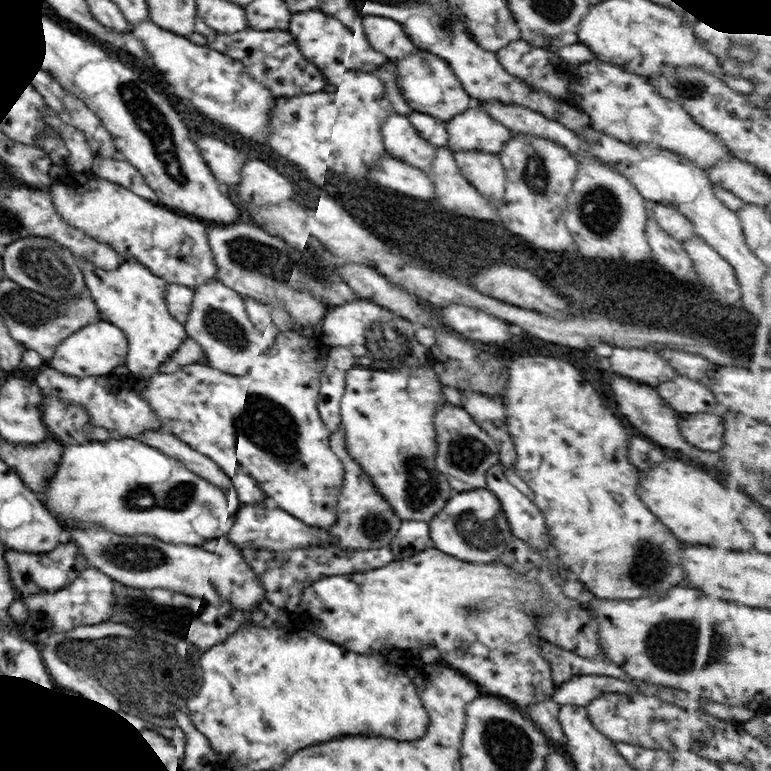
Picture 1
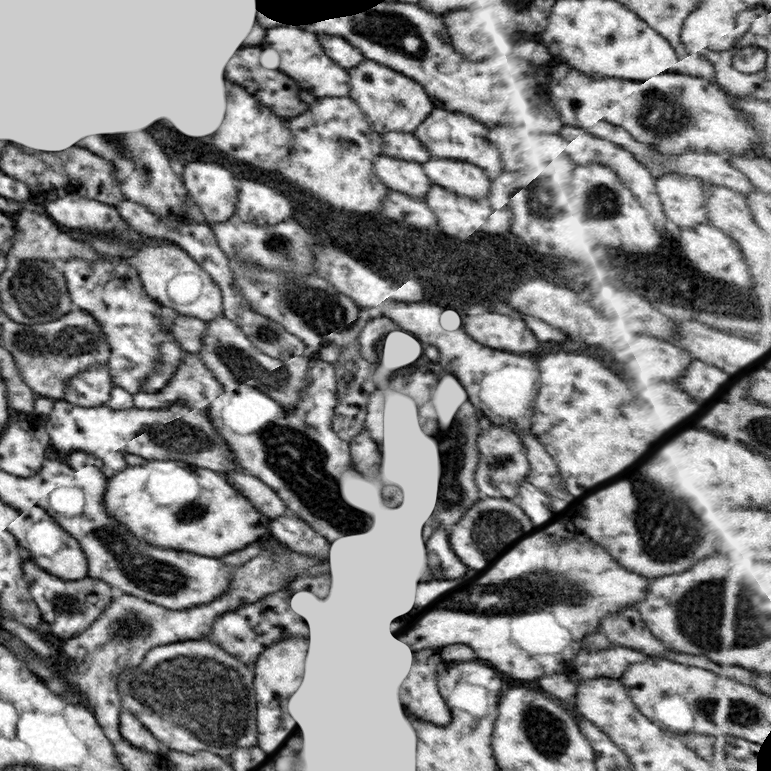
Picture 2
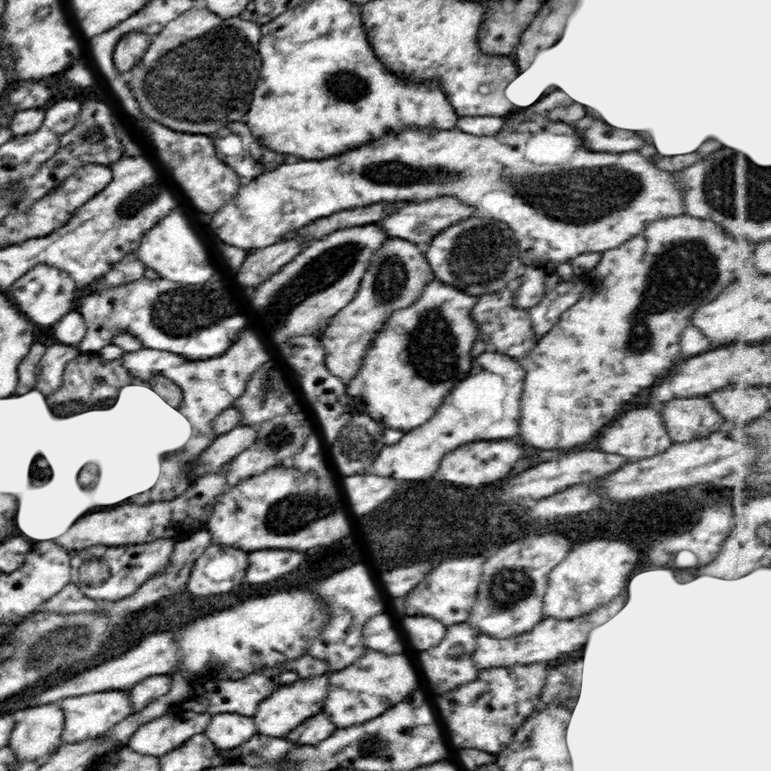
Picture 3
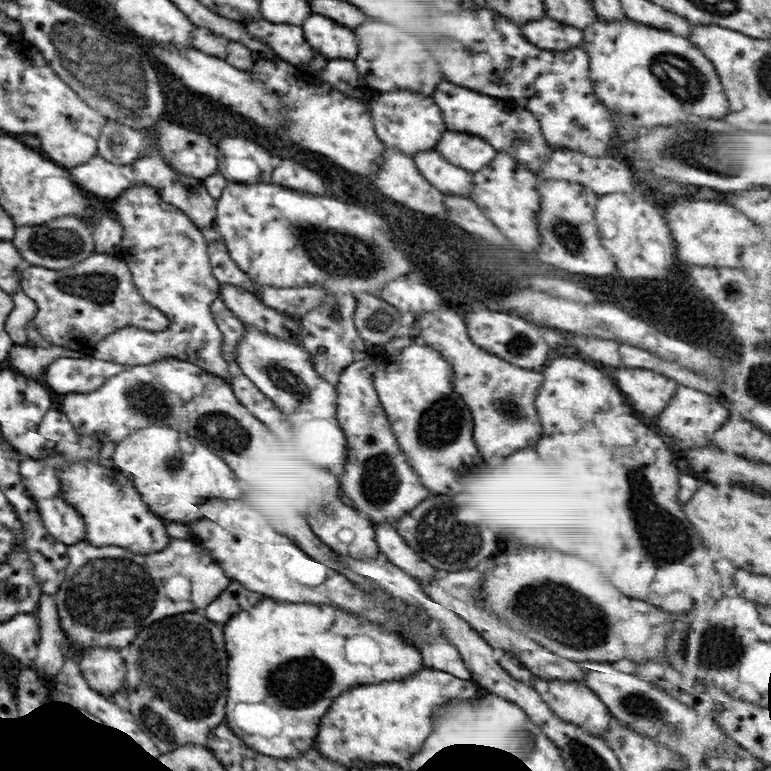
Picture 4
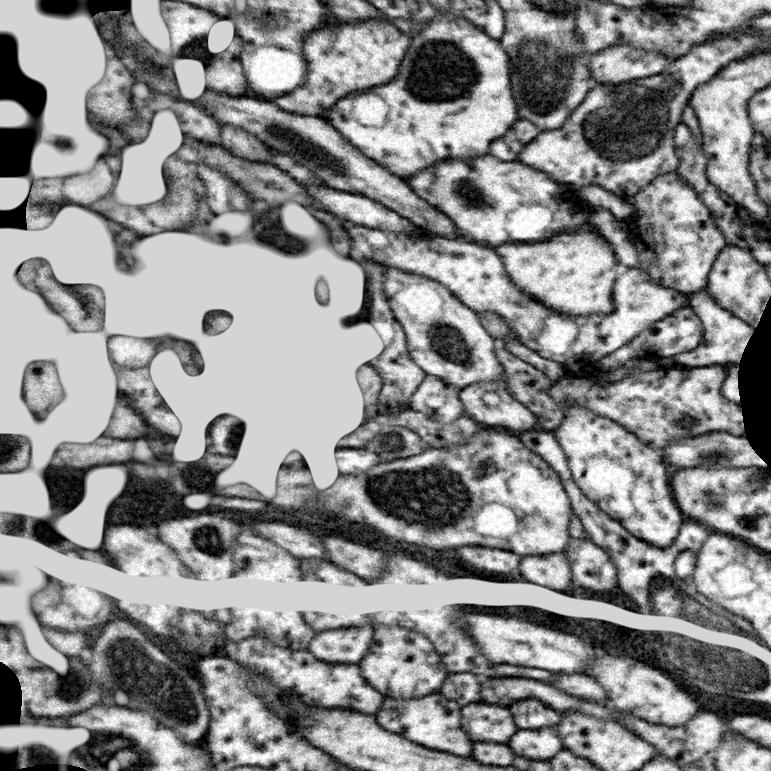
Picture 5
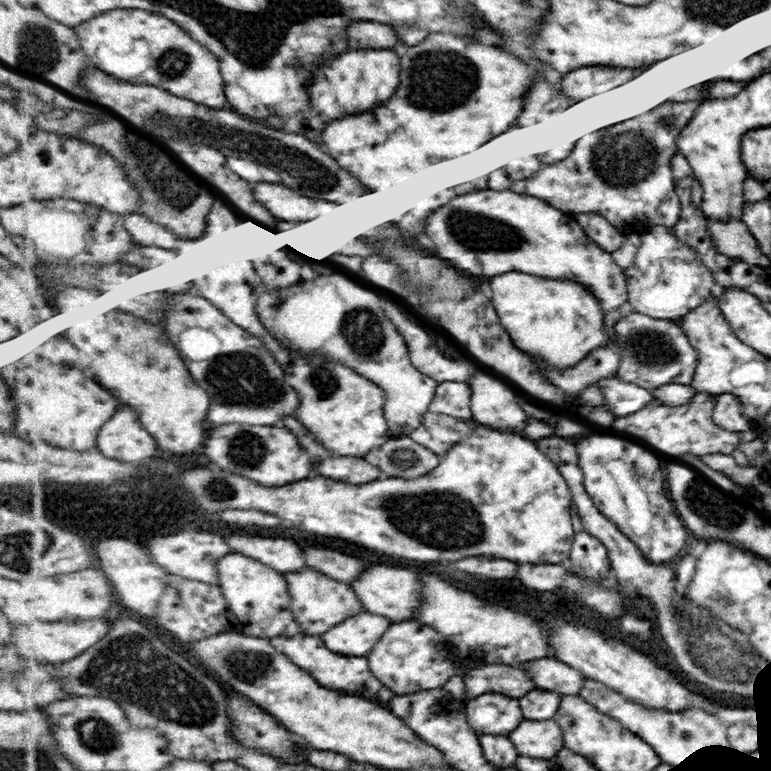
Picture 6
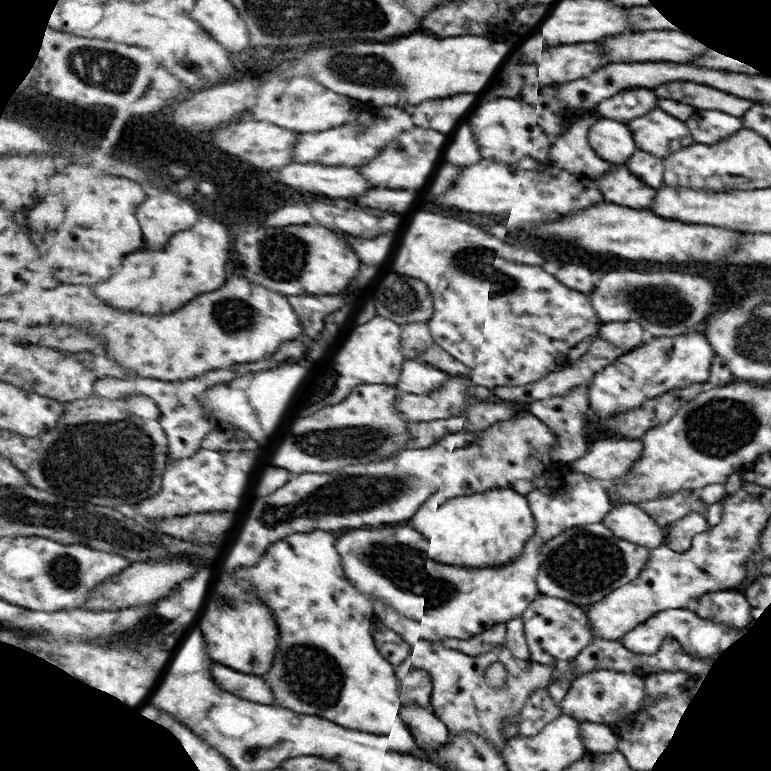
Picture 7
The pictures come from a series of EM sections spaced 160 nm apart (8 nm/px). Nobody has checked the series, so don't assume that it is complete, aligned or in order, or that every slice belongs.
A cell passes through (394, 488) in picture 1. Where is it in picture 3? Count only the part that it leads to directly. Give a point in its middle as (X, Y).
(421, 352)

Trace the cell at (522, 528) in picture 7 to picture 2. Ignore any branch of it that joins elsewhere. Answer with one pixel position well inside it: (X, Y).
(171, 504)

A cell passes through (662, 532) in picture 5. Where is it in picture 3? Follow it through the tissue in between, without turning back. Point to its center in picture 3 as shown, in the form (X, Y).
(297, 300)

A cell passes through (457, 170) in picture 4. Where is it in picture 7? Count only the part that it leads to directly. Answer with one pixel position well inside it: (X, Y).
(418, 162)

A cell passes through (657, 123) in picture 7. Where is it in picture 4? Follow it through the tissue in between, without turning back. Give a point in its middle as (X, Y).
(279, 6)

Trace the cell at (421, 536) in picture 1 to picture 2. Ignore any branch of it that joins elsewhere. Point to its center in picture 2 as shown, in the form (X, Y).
(136, 656)

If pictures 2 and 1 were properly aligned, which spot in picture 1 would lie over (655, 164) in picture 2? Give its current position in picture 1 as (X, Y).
(667, 186)

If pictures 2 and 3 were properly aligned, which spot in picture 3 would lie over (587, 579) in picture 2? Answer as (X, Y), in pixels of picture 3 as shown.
(598, 206)

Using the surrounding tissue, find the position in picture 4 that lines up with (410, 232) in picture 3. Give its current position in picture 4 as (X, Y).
(383, 545)

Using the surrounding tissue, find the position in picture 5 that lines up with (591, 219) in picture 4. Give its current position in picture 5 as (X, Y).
(205, 571)

